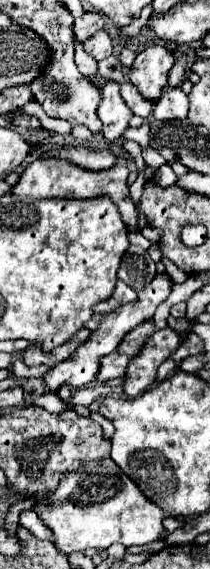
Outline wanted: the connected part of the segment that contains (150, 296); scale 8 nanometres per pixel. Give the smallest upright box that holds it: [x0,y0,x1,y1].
[43,274,175,390]

